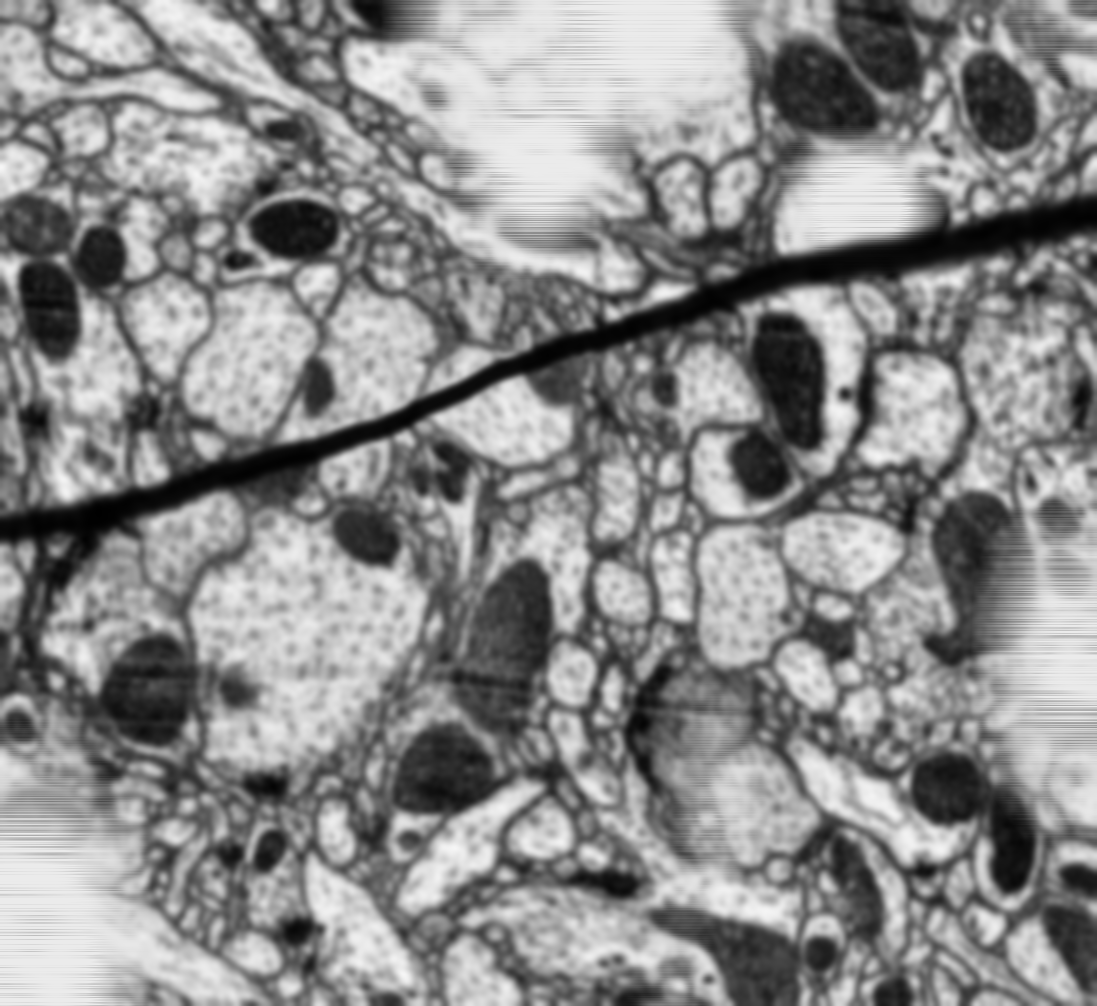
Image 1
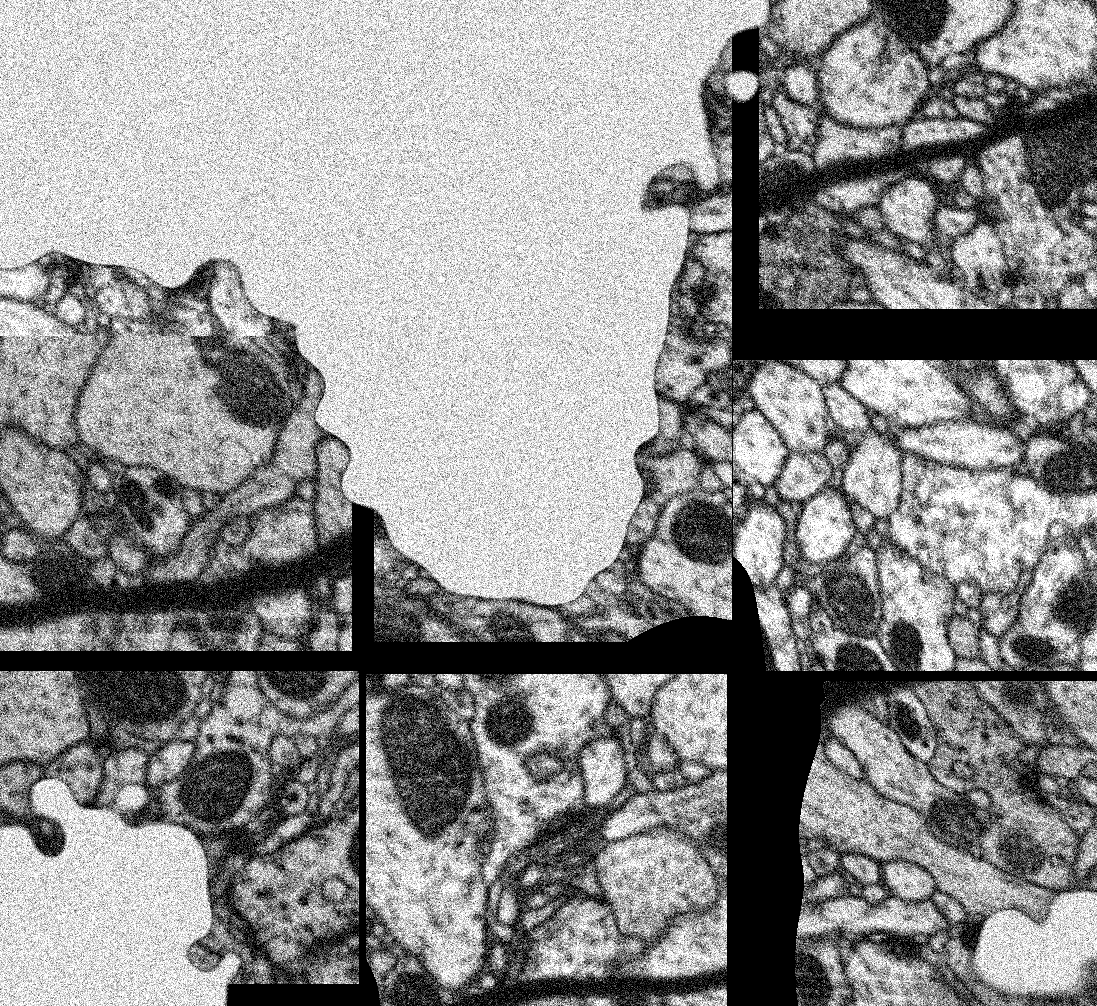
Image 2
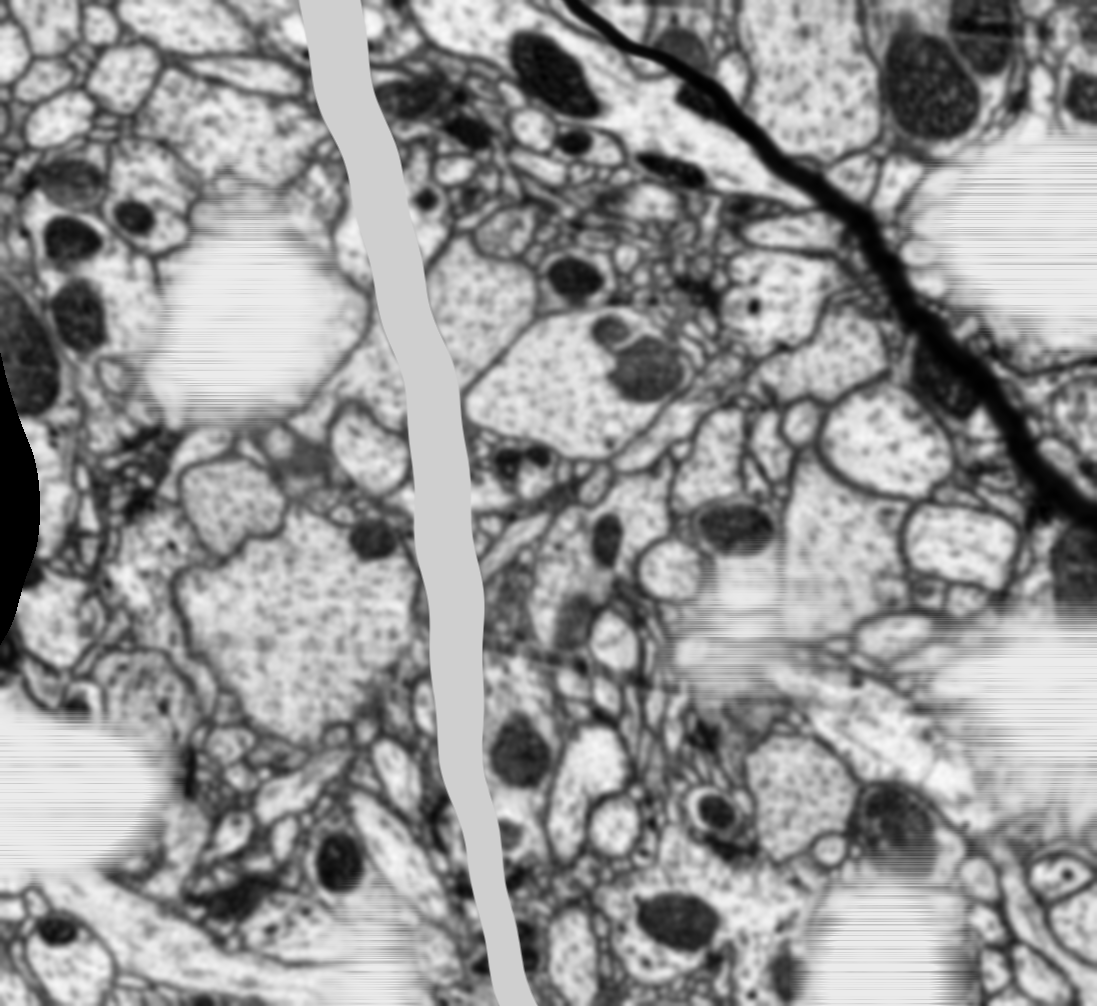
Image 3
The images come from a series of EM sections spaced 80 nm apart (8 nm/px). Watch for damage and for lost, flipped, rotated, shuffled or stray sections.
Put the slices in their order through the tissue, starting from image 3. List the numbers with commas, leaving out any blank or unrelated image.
3, 2, 1

